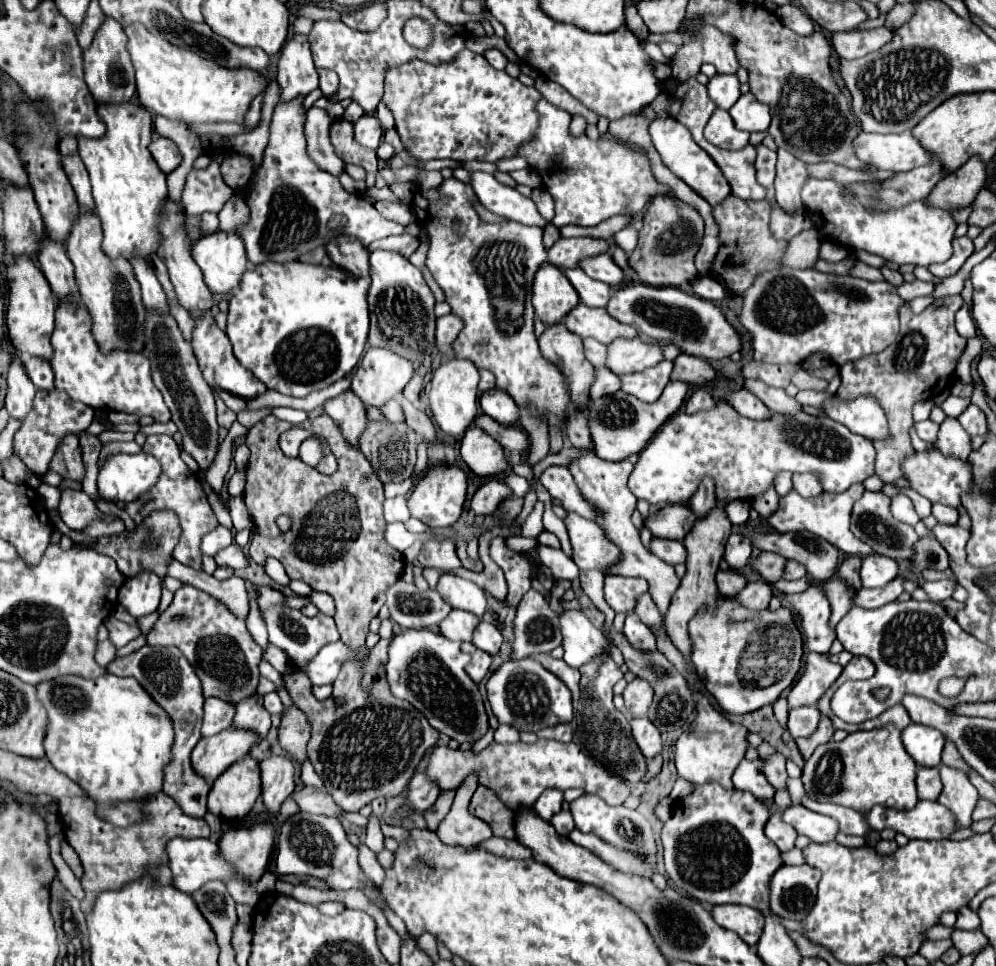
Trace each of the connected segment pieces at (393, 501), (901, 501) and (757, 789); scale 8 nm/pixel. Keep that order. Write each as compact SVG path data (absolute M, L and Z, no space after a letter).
M396 496L384 502L384 518L386 522L406 522L410 518L408 510L408 498L406 496Z
M898 494L892 498L892 504L890 504L890 512L896 520L900 520L902 524L908 524L908 526L916 526L916 522L920 520L910 498L906 498L904 494Z
M742 760L732 776L732 782L734 782L736 790L748 790L758 800L770 802L774 796L774 788L772 788L772 784L768 784L768 780L760 768L762 768L760 760L754 760L754 762Z

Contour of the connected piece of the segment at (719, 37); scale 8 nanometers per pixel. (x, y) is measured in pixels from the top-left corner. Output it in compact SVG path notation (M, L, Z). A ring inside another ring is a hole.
M704 24L698 30L698 36L686 40L682 48L674 54L672 76L676 80L696 76L704 62L714 64L720 74L736 74L740 66L736 56L736 40L712 28L712 24Z

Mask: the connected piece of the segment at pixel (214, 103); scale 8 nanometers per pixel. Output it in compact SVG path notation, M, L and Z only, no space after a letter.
M130 24L124 28L124 32L128 36L126 48L136 70L138 100L154 114L182 120L186 124L244 122L250 100L266 88L266 80L258 72L246 68L220 68L212 60L204 60L162 36L154 36L142 24Z

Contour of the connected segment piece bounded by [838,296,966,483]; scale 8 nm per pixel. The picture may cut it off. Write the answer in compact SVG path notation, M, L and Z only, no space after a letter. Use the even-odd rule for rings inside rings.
M946 296L946 304L932 304L920 314L914 314L908 304L900 308L900 334L896 340L882 350L878 356L866 356L864 360L844 364L840 368L840 388L838 396L846 400L858 394L874 394L886 412L890 436L888 440L874 440L876 448L876 476L884 483L896 482L904 474L900 472L900 464L916 452L910 442L912 406L920 400L938 396L952 378L958 356L966 348L966 340L956 332L954 316L962 308L962 296Z

